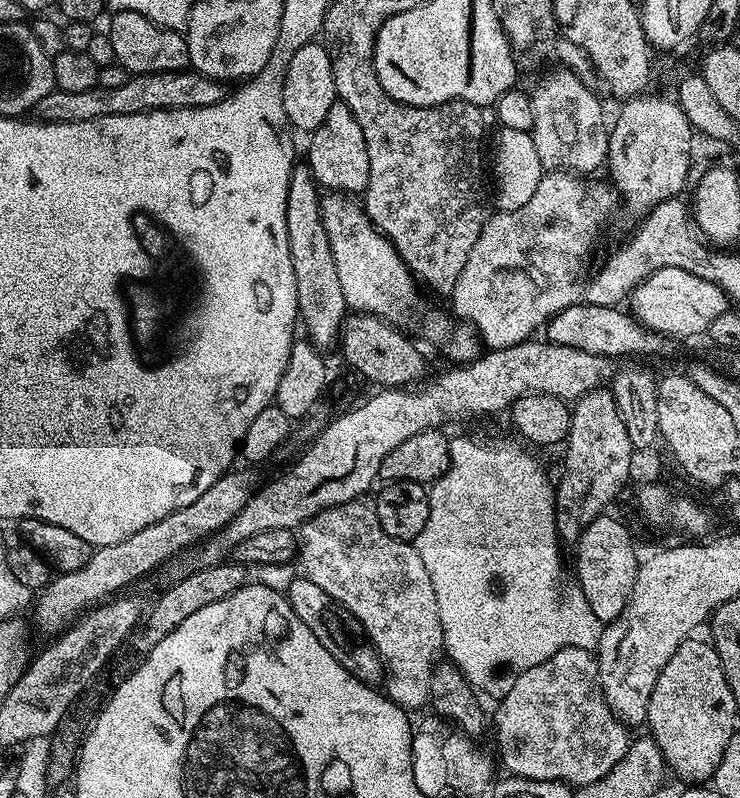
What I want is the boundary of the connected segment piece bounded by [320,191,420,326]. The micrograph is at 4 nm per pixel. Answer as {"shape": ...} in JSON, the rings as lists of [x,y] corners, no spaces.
{"shape":[[[334,191],[320,198],[322,222],[326,226],[326,238],[330,238],[330,250],[334,250],[334,266],[338,266],[342,294],[353,313],[379,316],[393,326],[405,326],[420,304],[416,293],[418,281],[395,246],[372,224],[363,207],[352,200],[355,199],[351,195]]]}

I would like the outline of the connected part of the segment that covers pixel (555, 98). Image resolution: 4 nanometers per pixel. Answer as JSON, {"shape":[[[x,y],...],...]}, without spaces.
{"shape":[[[556,68],[549,76],[544,76],[537,86],[536,92],[531,93],[534,106],[534,126],[532,137],[534,147],[538,149],[538,158],[546,170],[559,170],[573,174],[588,174],[595,168],[603,169],[608,158],[609,125],[604,124],[604,108],[600,100],[584,85],[584,80],[576,72],[568,68]]]}

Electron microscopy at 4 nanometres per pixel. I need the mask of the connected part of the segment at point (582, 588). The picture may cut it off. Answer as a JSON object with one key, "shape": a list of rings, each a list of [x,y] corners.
{"shape":[[[612,514],[594,518],[590,526],[574,545],[576,551],[576,580],[579,592],[590,602],[590,610],[600,619],[601,624],[611,624],[626,606],[634,590],[634,578],[638,567],[636,548],[632,545],[632,532]]]}

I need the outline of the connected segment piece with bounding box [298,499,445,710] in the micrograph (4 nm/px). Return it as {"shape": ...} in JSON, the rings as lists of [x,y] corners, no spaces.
{"shape":[[[363,499],[351,500],[342,506],[334,506],[327,508],[318,513],[314,518],[310,518],[298,529],[298,564],[302,569],[303,575],[310,582],[314,582],[315,586],[324,590],[333,605],[345,608],[358,623],[364,627],[367,643],[375,648],[376,655],[380,657],[383,667],[386,669],[386,676],[389,676],[388,688],[386,687],[386,695],[389,700],[393,700],[396,705],[405,710],[413,710],[412,708],[420,708],[429,703],[430,678],[432,671],[435,670],[437,664],[441,663],[442,657],[445,655],[444,635],[442,634],[442,622],[438,618],[438,598],[434,598],[434,586],[430,582],[430,574],[426,574],[426,566],[422,563],[422,558],[418,554],[415,543],[399,540],[398,538],[390,538],[390,534],[386,534],[386,530],[382,530],[382,526],[376,517],[376,509],[371,503],[364,504]]]}

